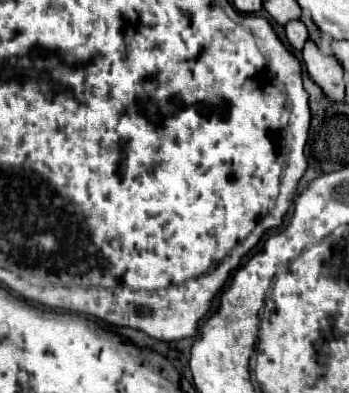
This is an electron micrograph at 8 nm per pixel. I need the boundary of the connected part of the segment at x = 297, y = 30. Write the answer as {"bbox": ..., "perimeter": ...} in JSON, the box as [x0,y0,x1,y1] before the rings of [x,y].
{"bbox":[284,21,308,51],"perimeter":[[[290,21],[290,25],[286,25],[284,31],[286,31],[288,45],[294,51],[300,51],[304,47],[304,43],[308,41],[308,31],[306,31],[306,27],[304,27],[302,21]]]}

